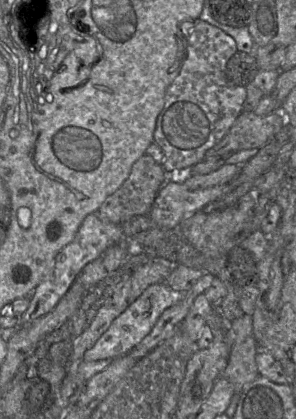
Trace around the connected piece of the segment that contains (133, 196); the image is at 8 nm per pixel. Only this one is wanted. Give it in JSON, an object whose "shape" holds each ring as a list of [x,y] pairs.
{"shape":[[[144,154],[135,161],[124,183],[105,199],[96,213],[102,220],[115,224],[135,215],[146,215],[167,179],[164,168]]]}

